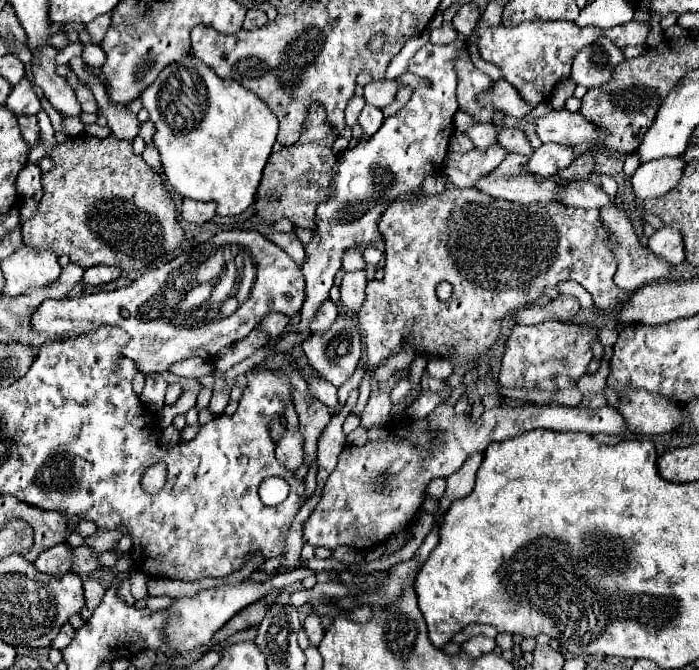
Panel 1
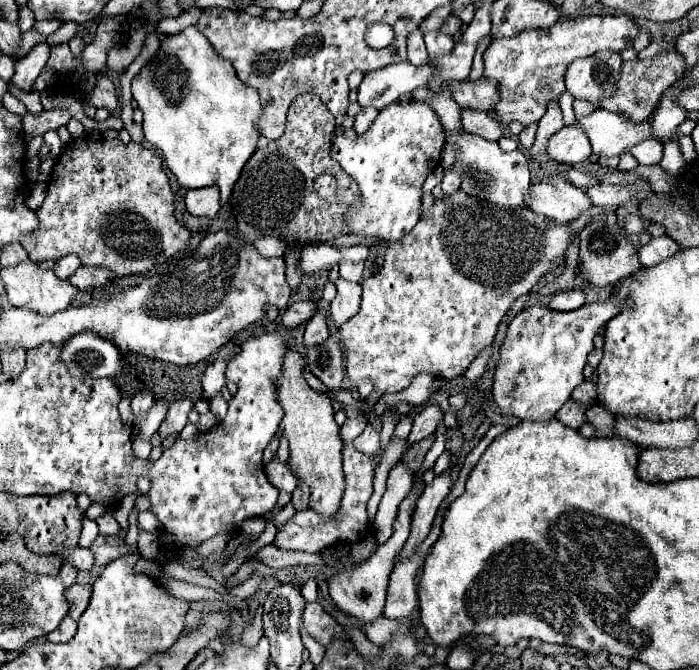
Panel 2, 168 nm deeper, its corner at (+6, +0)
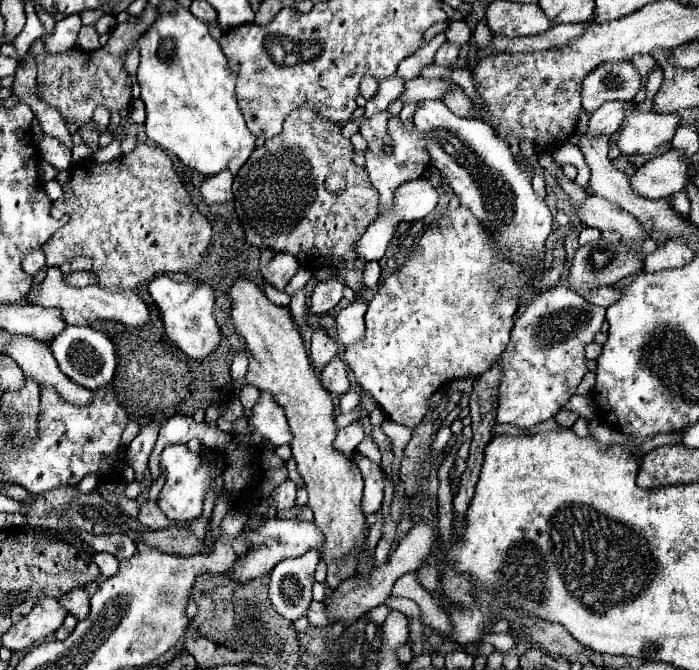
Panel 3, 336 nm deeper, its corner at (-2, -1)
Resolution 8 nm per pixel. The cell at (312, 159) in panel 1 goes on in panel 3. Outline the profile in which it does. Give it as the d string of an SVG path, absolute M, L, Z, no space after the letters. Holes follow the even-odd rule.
M296 109L284 121L284 129L280 135L266 139L262 147L258 147L252 157L242 165L242 169L234 177L234 203L240 223L246 233L246 241L256 247L270 247L274 251L284 251L294 255L302 267L316 271L324 267L346 267L350 261L358 259L356 243L364 235L366 227L378 215L378 199L380 193L372 187L368 173L354 165L352 161L354 149L350 139L342 137L342 131L336 123L324 121L312 109ZM330 173L342 173L346 179L344 193L334 195L326 191L324 181Z

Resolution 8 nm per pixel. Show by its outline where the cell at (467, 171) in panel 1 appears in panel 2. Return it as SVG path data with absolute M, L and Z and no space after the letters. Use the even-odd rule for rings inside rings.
M454 168L446 170L444 180L442 180L442 190L444 190L444 194L452 194L452 192L456 192L456 190L460 188L460 184L462 184L462 176L460 176Z

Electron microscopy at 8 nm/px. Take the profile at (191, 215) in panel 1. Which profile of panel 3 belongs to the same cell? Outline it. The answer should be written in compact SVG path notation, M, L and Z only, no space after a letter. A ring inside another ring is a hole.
M228 169L208 177L202 185L202 197L206 203L224 203L232 199L232 173Z

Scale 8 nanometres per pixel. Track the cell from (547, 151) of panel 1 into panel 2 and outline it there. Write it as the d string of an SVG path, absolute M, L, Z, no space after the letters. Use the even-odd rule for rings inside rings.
M566 126L560 132L556 132L554 136L550 136L544 154L550 162L576 166L588 160L588 156L592 154L592 148L584 132L580 132L580 128Z

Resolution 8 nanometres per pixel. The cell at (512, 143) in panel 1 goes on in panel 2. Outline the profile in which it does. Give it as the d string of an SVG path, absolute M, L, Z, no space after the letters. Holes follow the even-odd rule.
M462 110L462 126L466 132L478 134L492 142L498 142L504 136L504 126L494 116L486 114L486 112Z

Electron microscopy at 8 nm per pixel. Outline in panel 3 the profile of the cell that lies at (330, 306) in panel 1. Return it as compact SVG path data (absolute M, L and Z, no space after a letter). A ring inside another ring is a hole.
M318 327L312 335L312 347L310 347L310 359L312 359L312 365L316 371L322 371L324 365L336 355L338 347L336 347L336 341L328 337L328 333Z

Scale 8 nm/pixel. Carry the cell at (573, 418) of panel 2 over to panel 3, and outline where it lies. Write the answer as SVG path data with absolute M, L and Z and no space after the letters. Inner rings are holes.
M562 409L562 411L560 411L560 413L558 413L554 419L558 421L558 425L560 425L560 427L572 427L572 425L574 425L574 421L576 421L578 417L580 417L580 415L578 415L576 411Z

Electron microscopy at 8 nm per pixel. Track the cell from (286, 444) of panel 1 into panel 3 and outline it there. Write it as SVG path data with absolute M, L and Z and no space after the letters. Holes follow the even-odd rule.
M286 479L272 491L272 499L276 503L276 513L292 509L296 505L296 483Z

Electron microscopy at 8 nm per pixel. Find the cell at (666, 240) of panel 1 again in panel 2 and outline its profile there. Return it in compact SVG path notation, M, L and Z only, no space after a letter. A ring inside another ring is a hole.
M660 236L660 238L650 238L648 244L640 246L640 260L642 260L642 266L644 268L650 268L650 266L656 266L668 258L672 258L676 252L678 252L678 244L670 238L670 236Z

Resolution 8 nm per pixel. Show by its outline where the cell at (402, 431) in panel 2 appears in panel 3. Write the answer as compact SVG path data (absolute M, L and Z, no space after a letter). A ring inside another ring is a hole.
M386 419L386 421L380 425L380 429L392 439L392 451L394 451L394 459L396 459L396 465L394 465L392 475L396 475L396 471L398 471L398 467L400 467L400 461L402 461L402 451L404 451L406 443L408 443L410 437L412 437L412 429L402 427L402 425L398 425L398 423L390 421L390 419Z

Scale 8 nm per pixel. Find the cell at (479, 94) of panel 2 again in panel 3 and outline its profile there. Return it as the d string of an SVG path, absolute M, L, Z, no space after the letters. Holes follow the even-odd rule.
M414 77L404 83L404 91L400 95L400 101L418 103L424 99L440 99L448 87L450 87L450 79Z

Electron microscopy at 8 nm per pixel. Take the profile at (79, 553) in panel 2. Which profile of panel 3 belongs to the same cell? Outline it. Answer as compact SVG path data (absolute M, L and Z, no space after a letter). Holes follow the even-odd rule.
M96 553L96 555L94 555L94 561L96 561L96 565L100 567L100 571L102 571L104 577L112 577L112 575L116 575L118 569L120 569L118 559L116 559L114 555L110 555L110 553Z

